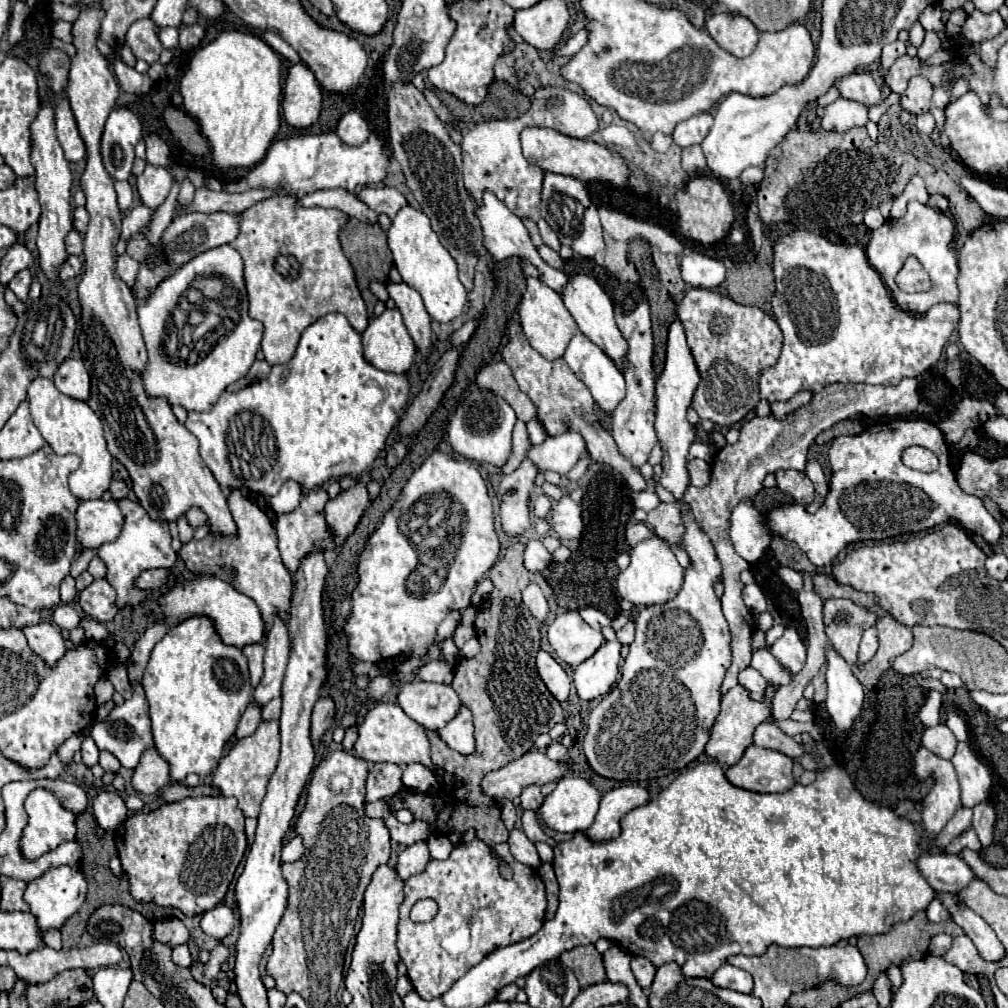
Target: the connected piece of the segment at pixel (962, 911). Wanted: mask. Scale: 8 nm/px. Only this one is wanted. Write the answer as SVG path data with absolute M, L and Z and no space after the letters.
M936 892L936 896L944 902L944 906L950 910L952 920L972 938L974 946L978 948L978 952L982 954L984 960L998 960L1002 956L1002 944L1000 940L994 936L994 930L990 928L990 924L986 924L986 920L982 920L976 912L972 912L970 908L960 908L952 894L942 894Z

